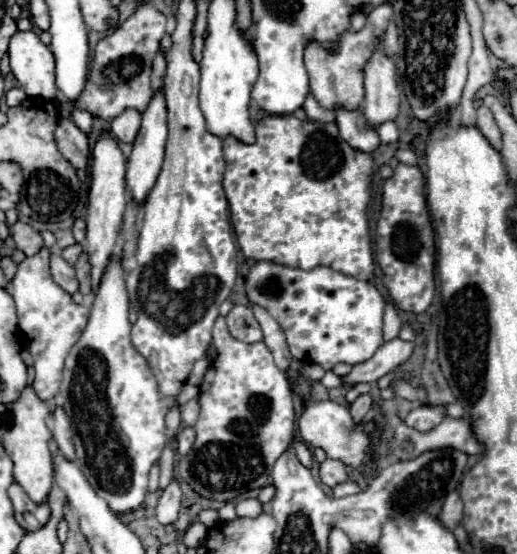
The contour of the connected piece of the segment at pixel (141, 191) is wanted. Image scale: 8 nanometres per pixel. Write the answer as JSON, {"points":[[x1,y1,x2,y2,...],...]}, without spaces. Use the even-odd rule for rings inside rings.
{"points":[[157,90,147,106,147,110,143,112,143,124,141,130,137,134,137,140,133,144,133,152,129,156,129,164,127,164,127,186,131,190,131,196,141,204,145,200,145,196,149,194,149,190,153,188,161,164,163,164,163,148,165,148,165,140,167,140,167,106,165,106,165,98,163,98,163,90]]}

